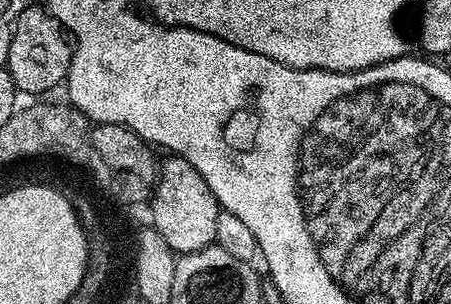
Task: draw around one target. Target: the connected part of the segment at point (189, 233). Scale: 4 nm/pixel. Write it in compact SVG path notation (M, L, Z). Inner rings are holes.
M173 154L165 158L167 160L162 160L157 169L157 183L148 204L154 215L153 228L162 235L164 242L168 242L175 254L211 247L216 241L216 218L220 211L217 198L192 162Z

